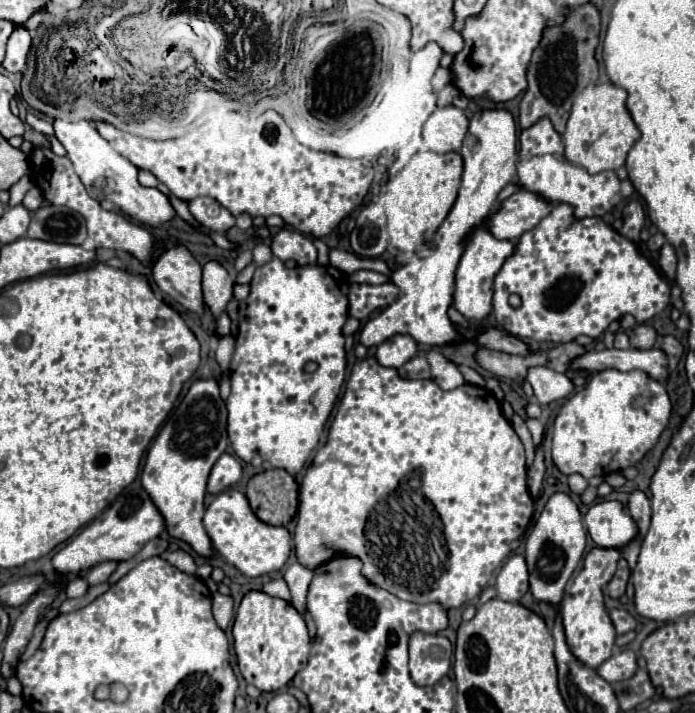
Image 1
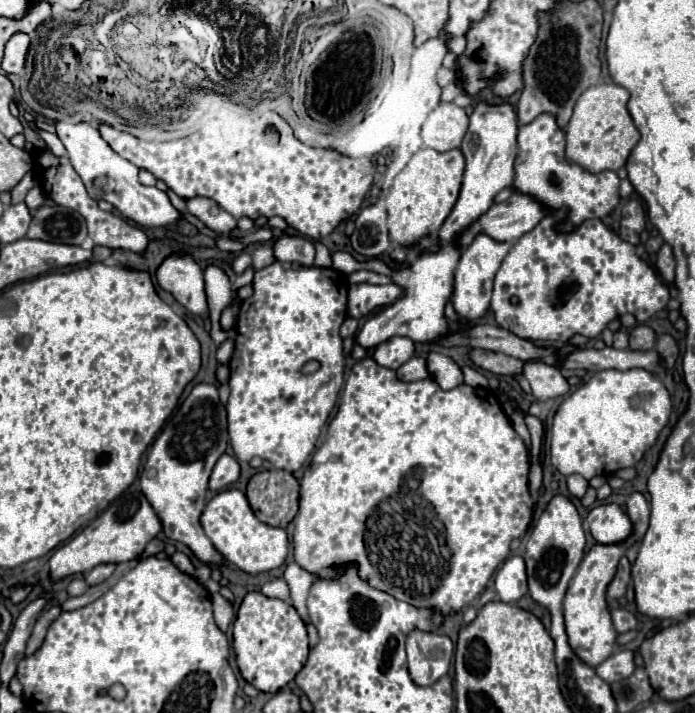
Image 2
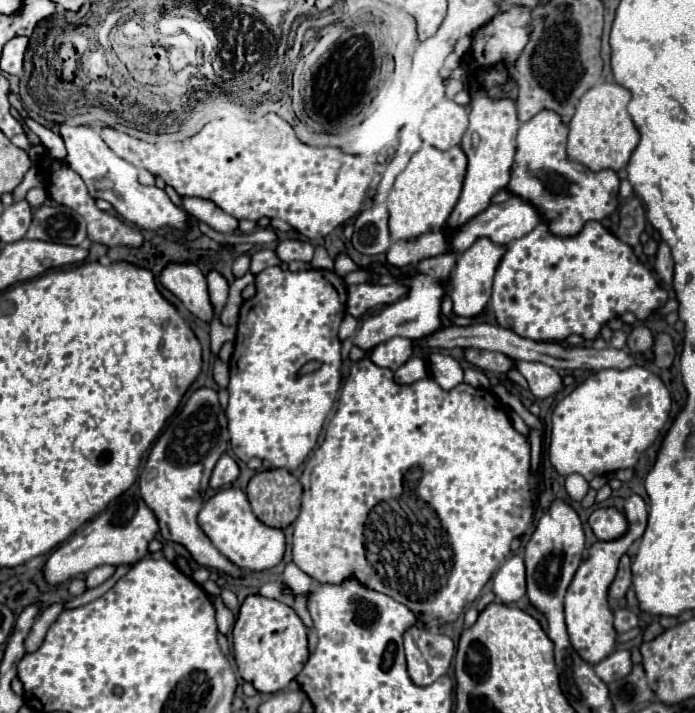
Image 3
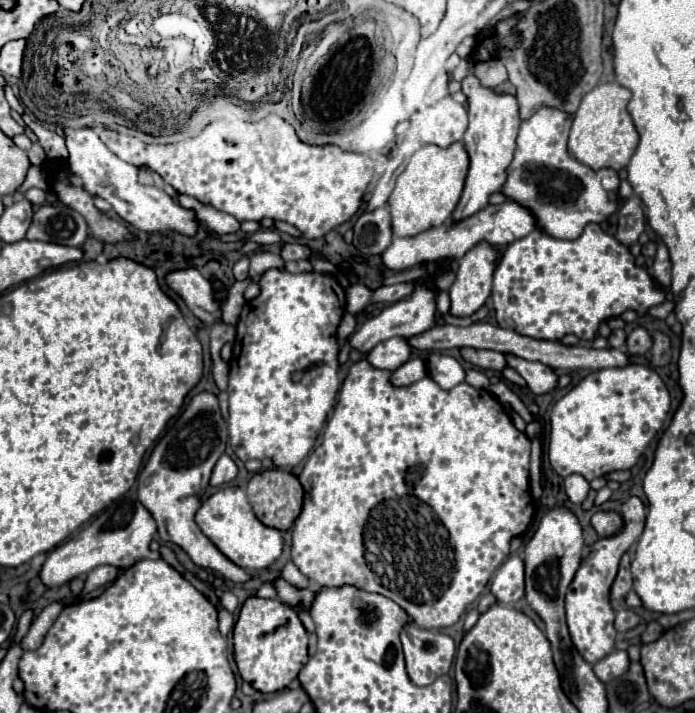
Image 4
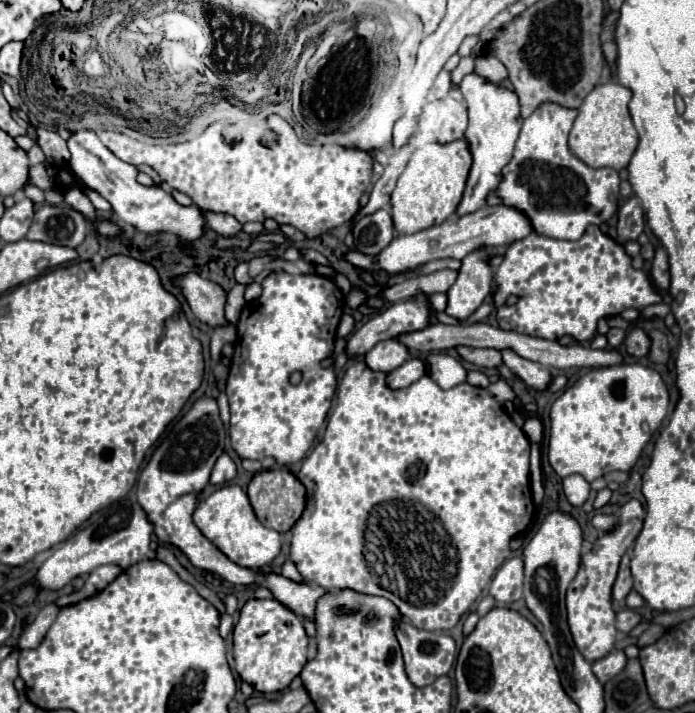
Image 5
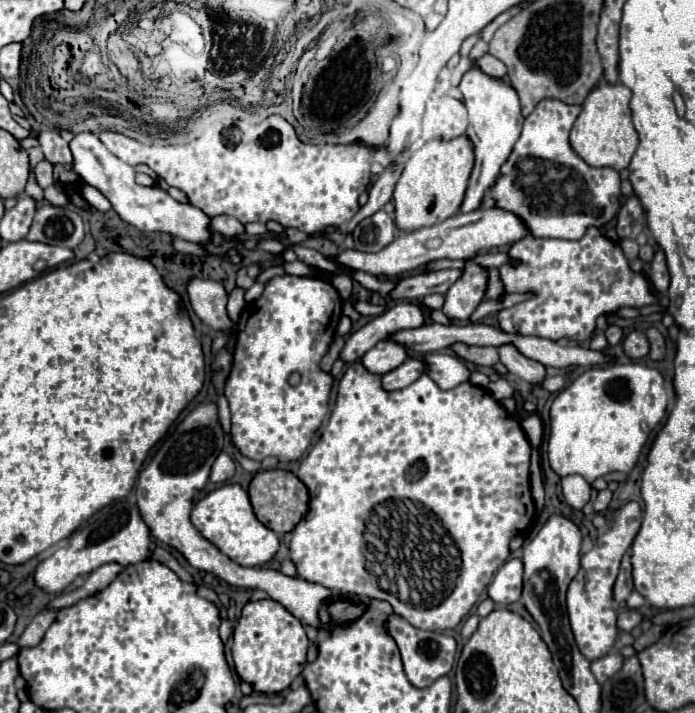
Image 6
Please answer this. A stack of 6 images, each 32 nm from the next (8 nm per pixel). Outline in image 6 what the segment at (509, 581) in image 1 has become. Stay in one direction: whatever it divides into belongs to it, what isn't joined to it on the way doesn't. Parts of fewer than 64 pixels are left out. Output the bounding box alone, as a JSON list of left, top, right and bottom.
[488,558,522,604]

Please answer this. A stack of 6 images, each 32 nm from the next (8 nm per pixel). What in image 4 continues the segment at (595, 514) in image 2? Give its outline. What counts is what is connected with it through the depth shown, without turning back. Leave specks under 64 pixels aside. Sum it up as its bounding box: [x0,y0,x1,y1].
[592,512,622,536]

